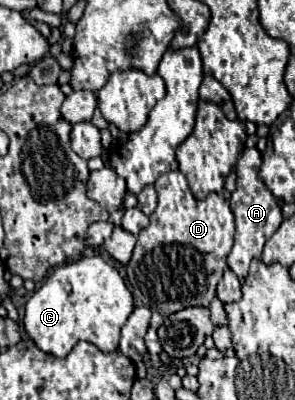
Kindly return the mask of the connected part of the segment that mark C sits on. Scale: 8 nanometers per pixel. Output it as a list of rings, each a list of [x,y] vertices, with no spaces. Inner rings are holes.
[[[99,255],[57,267],[25,305],[23,327],[33,343],[55,357],[65,357],[77,341],[89,341],[109,353],[119,347],[121,327],[133,311],[133,297],[115,267]]]

